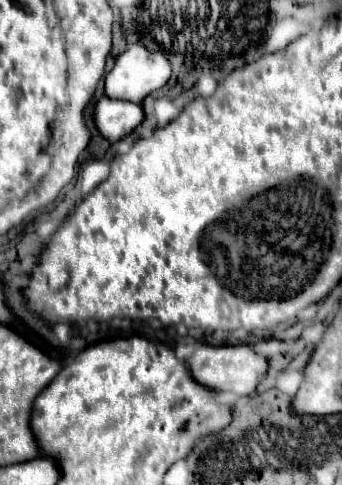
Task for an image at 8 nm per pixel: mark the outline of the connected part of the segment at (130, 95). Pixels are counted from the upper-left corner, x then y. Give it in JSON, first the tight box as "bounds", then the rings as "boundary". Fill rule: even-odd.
{"bounds":[105,43,171,103],"boundary":[[[139,43],[127,45],[127,51],[123,51],[117,57],[115,67],[105,77],[105,95],[111,99],[125,99],[125,101],[139,103],[153,91],[165,87],[169,77],[171,77],[171,63],[161,51],[149,51]]]}

